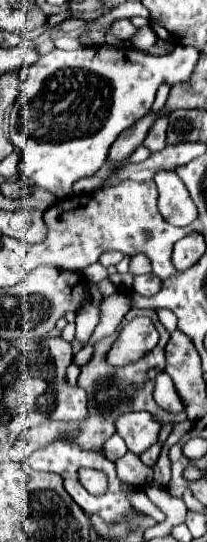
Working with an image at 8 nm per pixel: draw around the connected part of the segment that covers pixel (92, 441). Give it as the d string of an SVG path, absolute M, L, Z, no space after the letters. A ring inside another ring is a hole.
M160 324L160 342L158 346L148 352L144 358L140 358L138 362L132 362L128 366L110 366L106 362L106 354L108 350L112 348L114 340L116 340L118 332L104 338L104 340L98 340L96 346L94 346L94 358L82 366L82 372L80 372L80 378L78 378L78 386L82 386L86 392L88 392L88 418L82 420L82 422L56 422L56 420L46 420L44 424L28 430L20 442L18 442L18 448L20 448L20 458L26 458L30 452L38 450L38 448L44 448L56 440L68 440L76 446L80 446L82 450L94 450L94 452L100 452L104 448L104 442L116 432L116 418L126 414L126 412L142 411L150 412L150 414L156 414L164 424L166 422L182 422L187 419L184 411L177 414L170 414L166 412L164 408L160 408L156 402L154 402L154 380L156 376L164 370L166 366L166 356L164 356L164 348L166 348L166 342L170 338L168 330Z

